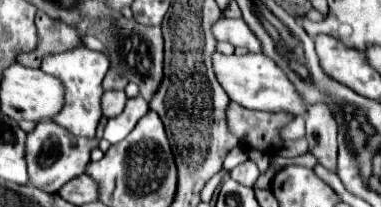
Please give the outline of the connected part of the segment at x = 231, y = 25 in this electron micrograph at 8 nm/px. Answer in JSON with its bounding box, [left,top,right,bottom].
[211,18,261,52]

